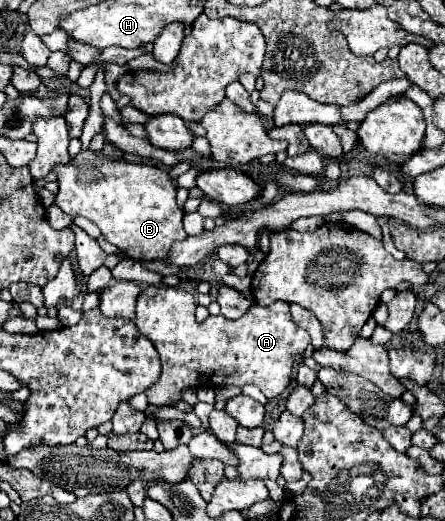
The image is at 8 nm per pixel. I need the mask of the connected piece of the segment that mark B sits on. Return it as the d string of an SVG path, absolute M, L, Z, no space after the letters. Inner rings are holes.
M81 151L71 163L53 167L59 175L59 193L55 205L61 207L71 217L85 217L101 229L105 241L117 245L121 253L135 261L155 261L165 259L169 249L175 241L187 237L183 229L183 211L179 209L175 195L177 195L177 181L171 179L165 171L151 167L151 165L135 165L127 161L109 161L101 153Z

